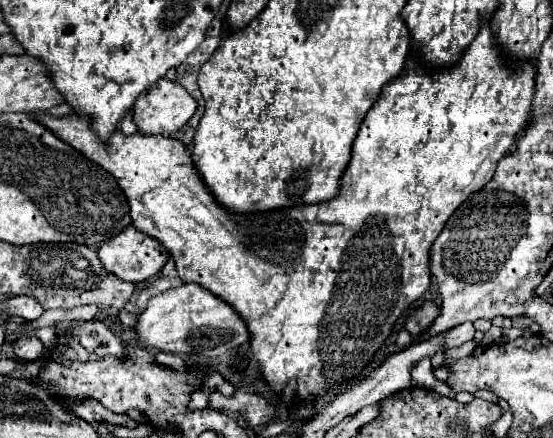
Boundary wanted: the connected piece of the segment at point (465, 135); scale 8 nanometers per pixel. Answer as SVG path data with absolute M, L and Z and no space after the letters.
M484 22L484 26L480 28L480 34L474 38L474 42L468 46L468 50L464 50L464 54L456 66L450 66L448 70L438 70L438 72L426 74L416 60L408 60L400 78L396 78L388 86L384 86L378 102L366 114L362 128L354 140L352 160L350 160L350 164L344 172L344 178L342 178L342 192L336 198L326 200L322 204L294 206L290 210L274 210L274 214L252 214L252 216L230 214L216 204L212 194L208 194L208 188L200 182L200 176L196 174L196 168L192 166L190 152L184 148L184 144L180 140L166 138L166 136L142 136L140 132L136 132L132 136L124 136L118 130L106 144L102 144L96 138L96 134L92 134L92 130L88 126L88 118L76 118L76 114L54 118L54 116L46 116L42 112L34 112L32 116L36 120L40 120L44 126L50 126L50 130L56 136L60 136L64 142L68 142L72 148L82 152L86 158L90 158L92 162L96 162L98 166L102 166L106 172L110 172L116 178L116 182L120 184L122 192L128 198L132 224L136 228L140 228L140 232L160 240L168 248L168 252L172 254L172 258L176 262L176 270L184 282L200 284L202 288L206 288L214 296L222 298L226 304L230 304L238 312L238 316L246 322L246 328L250 334L250 340L248 340L250 352L254 354L254 358L258 362L262 378L266 380L270 390L276 394L276 400L280 400L280 398L284 400L284 394L292 394L290 398L294 402L316 404L322 394L326 394L328 390L338 390L338 386L346 386L362 370L372 366L376 354L380 352L384 342L390 338L396 320L404 314L404 310L412 302L416 302L420 296L424 296L424 292L430 288L430 246L440 236L446 220L454 214L454 210L464 200L468 200L472 192L480 190L486 182L492 180L492 176L496 172L496 162L514 146L520 126L522 128L526 126L526 120L530 116L532 96L534 96L534 64L524 62L518 66L510 66L508 60L504 60L500 56L500 52L496 52L496 48L492 46L492 32L490 32L488 24Z

